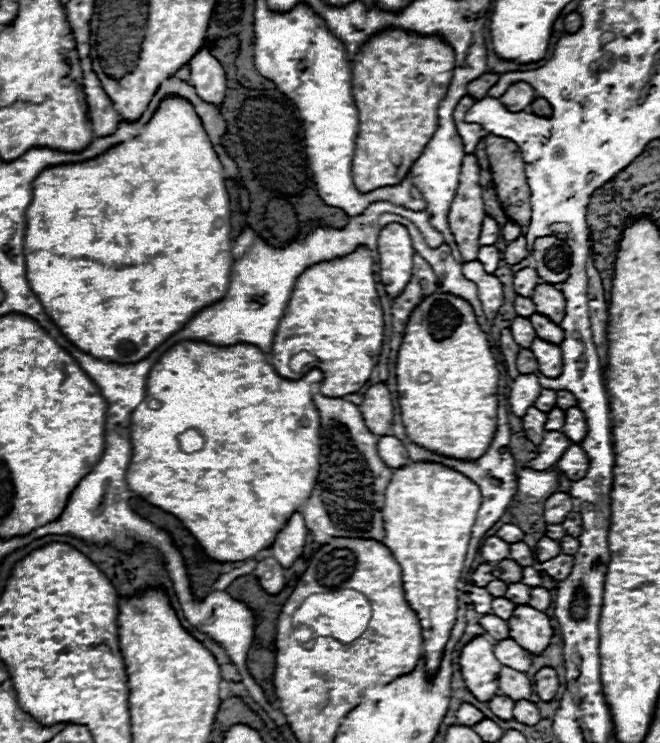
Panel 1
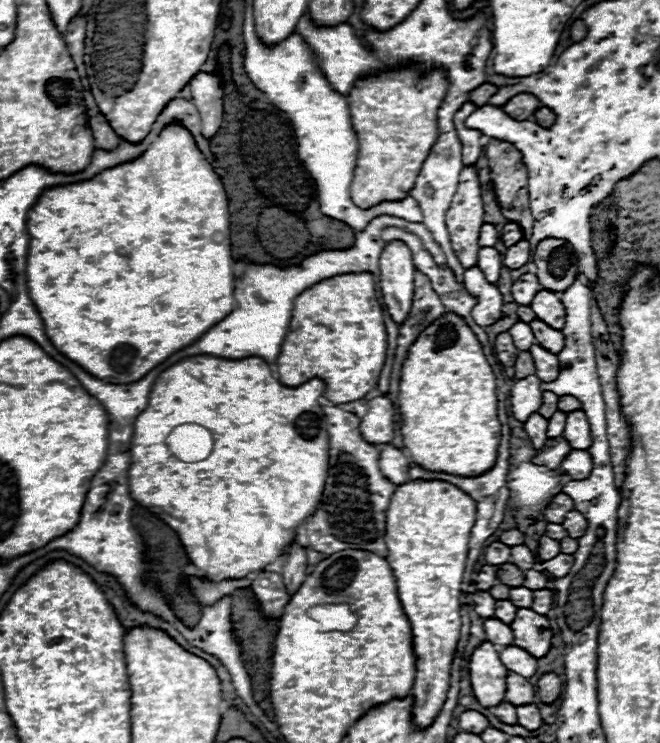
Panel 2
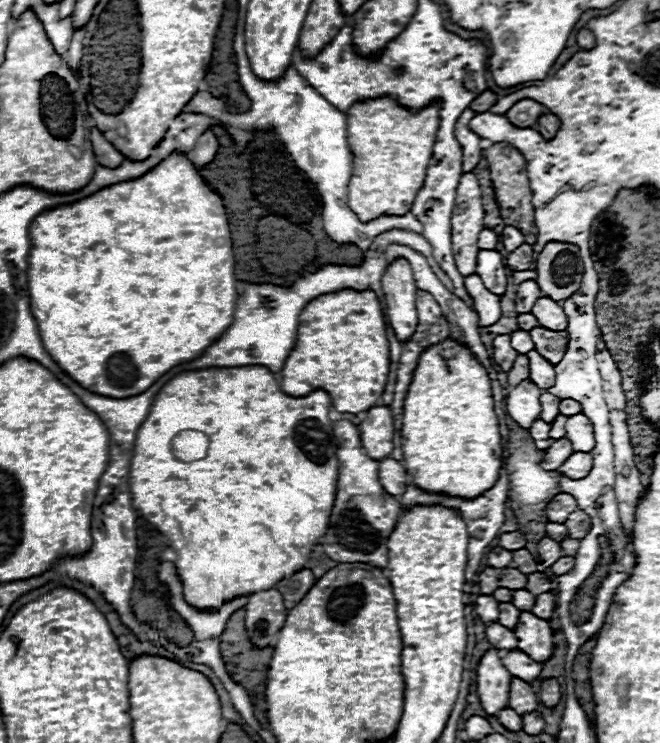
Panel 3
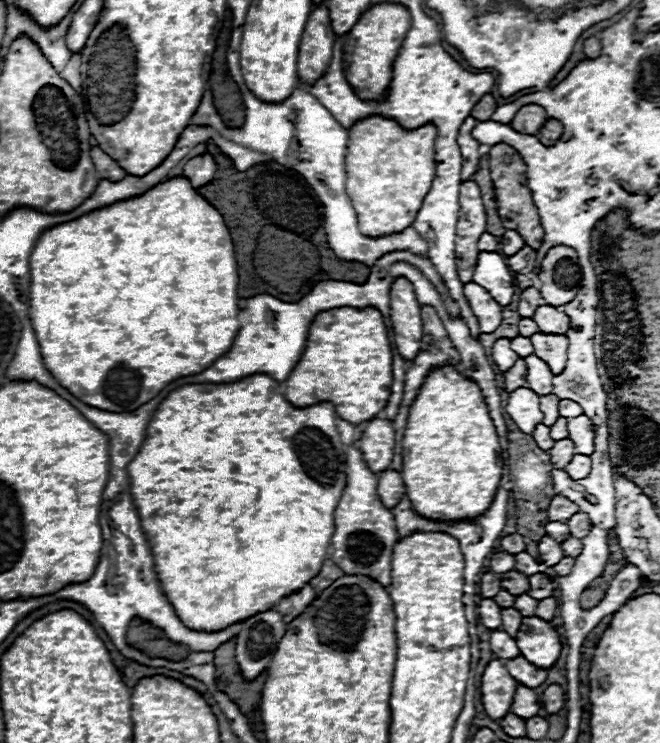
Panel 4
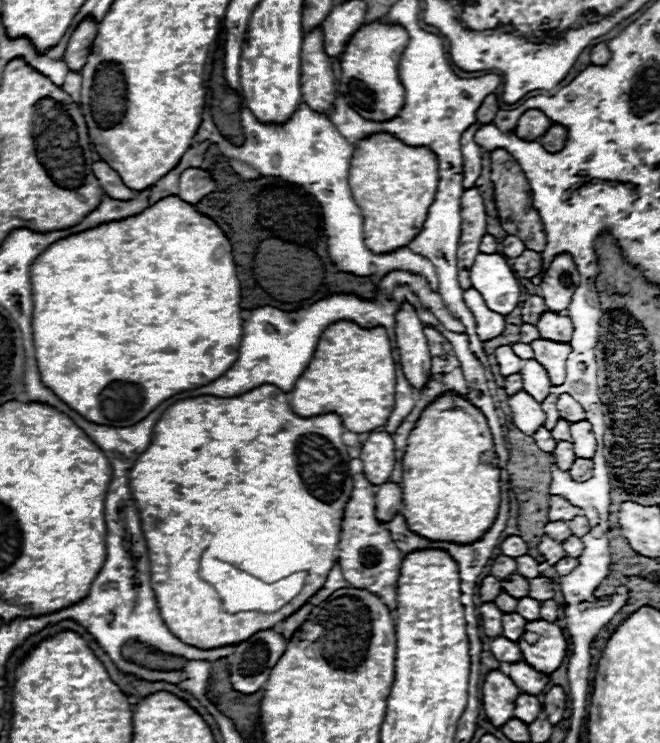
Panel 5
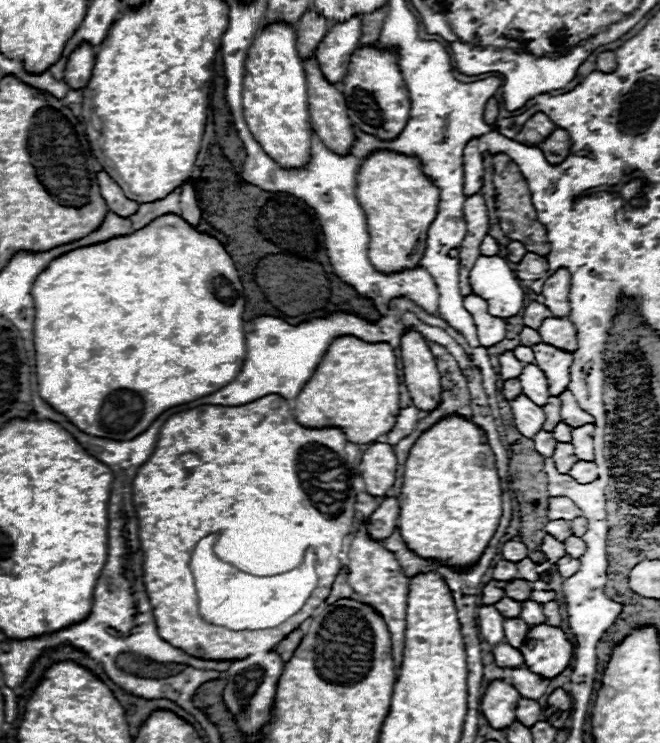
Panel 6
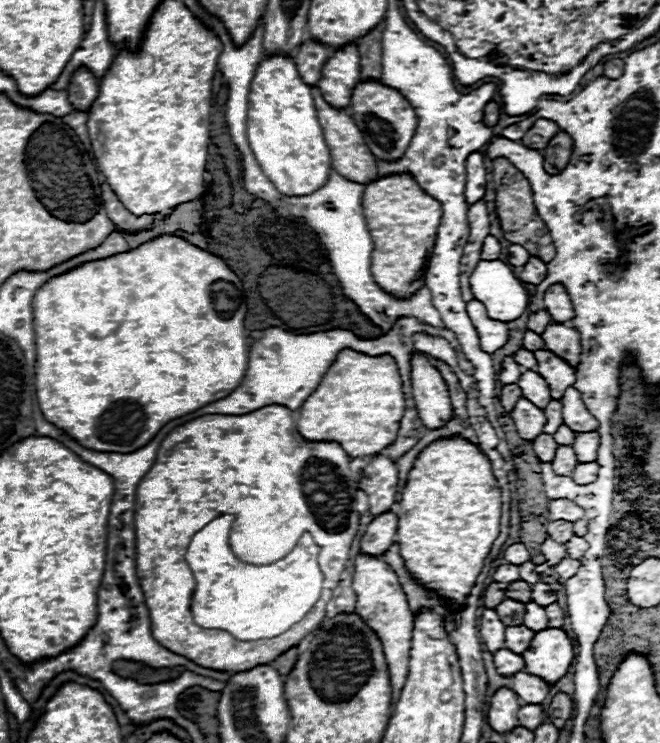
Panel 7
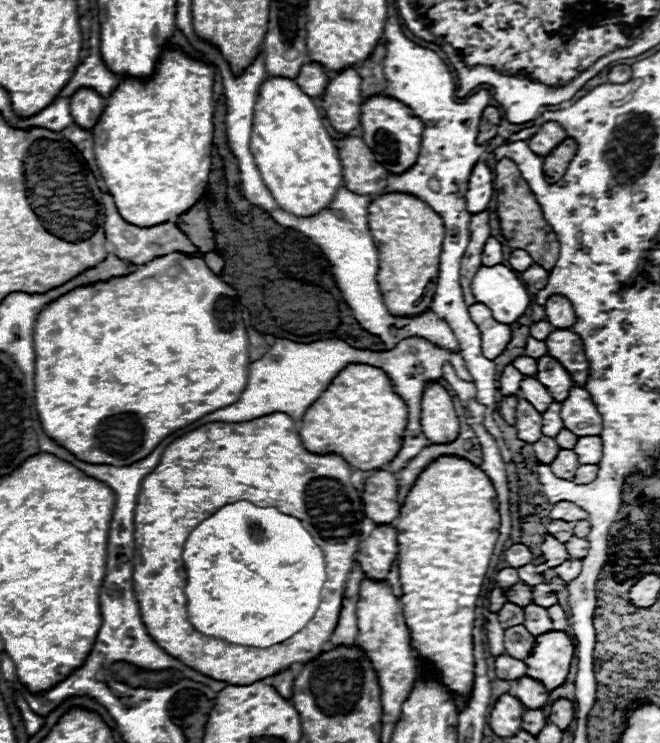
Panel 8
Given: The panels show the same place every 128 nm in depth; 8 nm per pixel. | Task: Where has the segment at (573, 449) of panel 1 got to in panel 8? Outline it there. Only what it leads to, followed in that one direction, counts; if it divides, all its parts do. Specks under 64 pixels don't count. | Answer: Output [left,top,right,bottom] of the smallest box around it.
[574,464,598,484]

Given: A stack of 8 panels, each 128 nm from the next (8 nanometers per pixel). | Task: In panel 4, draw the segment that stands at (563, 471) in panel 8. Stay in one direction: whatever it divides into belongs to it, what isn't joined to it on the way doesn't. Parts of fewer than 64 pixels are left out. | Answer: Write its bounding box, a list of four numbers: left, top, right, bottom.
[548,438,576,470]

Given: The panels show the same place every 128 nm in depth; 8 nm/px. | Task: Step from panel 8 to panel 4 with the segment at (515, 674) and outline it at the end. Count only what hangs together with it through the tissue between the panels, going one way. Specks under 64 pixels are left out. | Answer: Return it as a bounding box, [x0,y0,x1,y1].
[490,630,520,660]

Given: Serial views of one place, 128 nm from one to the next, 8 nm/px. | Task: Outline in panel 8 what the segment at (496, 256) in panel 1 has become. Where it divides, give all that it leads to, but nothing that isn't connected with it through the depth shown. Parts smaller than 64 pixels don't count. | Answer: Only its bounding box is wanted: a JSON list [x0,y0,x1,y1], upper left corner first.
[472,266,530,324]

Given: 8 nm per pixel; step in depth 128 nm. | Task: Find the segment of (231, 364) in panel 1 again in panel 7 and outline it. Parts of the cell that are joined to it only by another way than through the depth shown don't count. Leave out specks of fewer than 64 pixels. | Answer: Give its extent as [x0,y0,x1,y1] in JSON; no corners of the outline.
[136,406,360,672]

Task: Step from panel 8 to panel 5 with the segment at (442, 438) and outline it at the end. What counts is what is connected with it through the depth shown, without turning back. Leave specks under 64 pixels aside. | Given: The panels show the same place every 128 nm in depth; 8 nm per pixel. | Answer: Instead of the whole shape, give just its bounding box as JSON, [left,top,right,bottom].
[396,304,432,392]

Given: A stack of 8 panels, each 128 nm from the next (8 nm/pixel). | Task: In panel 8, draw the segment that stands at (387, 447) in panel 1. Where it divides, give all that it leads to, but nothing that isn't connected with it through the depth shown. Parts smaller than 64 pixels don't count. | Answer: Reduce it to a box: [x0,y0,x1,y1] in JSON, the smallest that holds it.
[354,526,398,582]

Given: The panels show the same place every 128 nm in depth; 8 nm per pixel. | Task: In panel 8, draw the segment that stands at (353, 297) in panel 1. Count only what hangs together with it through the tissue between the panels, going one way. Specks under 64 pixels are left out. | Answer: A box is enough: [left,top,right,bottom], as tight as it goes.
[300,366,408,470]

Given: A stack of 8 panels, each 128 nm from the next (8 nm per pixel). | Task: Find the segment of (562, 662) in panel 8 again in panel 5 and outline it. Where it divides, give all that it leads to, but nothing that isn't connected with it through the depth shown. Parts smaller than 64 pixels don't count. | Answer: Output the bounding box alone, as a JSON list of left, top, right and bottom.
[518,620,568,674]

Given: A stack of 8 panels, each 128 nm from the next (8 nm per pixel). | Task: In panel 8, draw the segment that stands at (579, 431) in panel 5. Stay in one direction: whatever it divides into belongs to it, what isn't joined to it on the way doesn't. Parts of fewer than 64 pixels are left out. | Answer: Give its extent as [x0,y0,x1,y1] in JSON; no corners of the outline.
[574,438,602,464]

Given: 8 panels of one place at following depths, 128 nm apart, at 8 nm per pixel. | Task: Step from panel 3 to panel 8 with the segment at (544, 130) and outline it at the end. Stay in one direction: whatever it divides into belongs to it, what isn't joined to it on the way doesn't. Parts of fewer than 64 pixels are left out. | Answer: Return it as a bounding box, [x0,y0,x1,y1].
[544,138,576,184]

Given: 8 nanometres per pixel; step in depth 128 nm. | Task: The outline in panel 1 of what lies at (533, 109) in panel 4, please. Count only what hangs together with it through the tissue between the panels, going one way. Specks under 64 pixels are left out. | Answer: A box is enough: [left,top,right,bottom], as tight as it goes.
[500,82,536,112]

